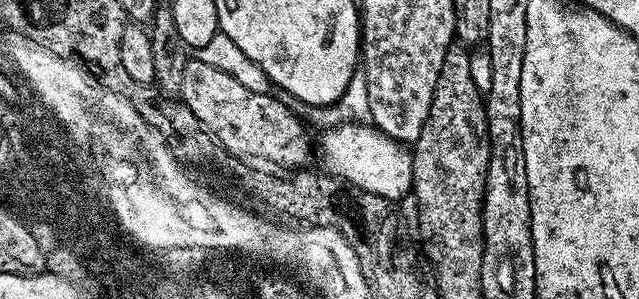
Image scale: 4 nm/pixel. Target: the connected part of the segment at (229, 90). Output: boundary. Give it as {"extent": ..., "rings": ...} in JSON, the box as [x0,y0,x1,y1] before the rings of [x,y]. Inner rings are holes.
{"extent":[180,57,308,167],"rings":[[[195,57],[188,61],[182,76],[180,98],[234,157],[260,159],[275,167],[307,167],[308,134],[304,131],[305,123],[283,101],[272,97],[271,93],[263,94],[246,88],[246,84],[234,80],[234,76],[222,72],[222,68],[202,64],[202,60]]]}

